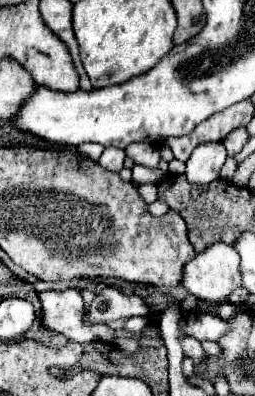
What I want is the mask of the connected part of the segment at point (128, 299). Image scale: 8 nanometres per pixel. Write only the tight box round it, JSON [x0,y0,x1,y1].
[87,288,149,324]

